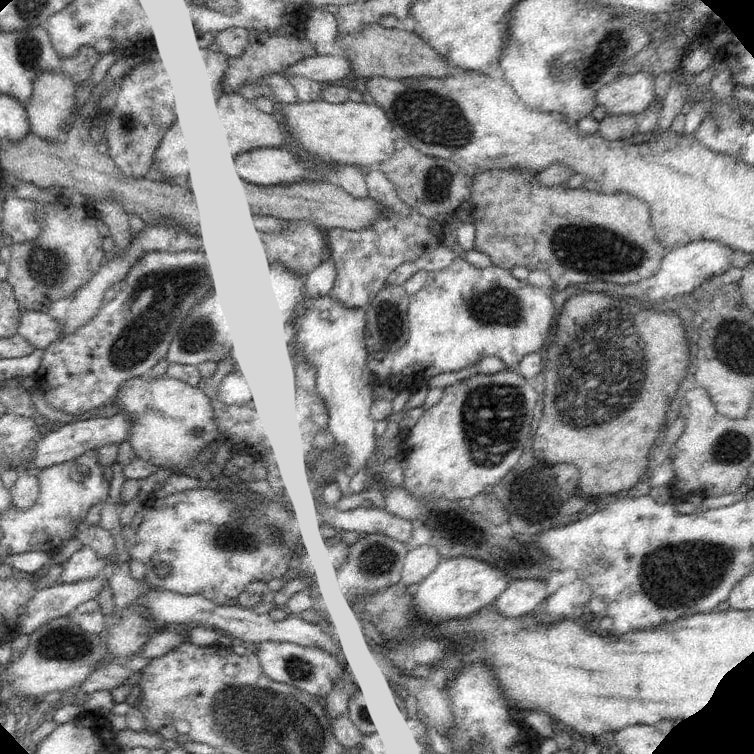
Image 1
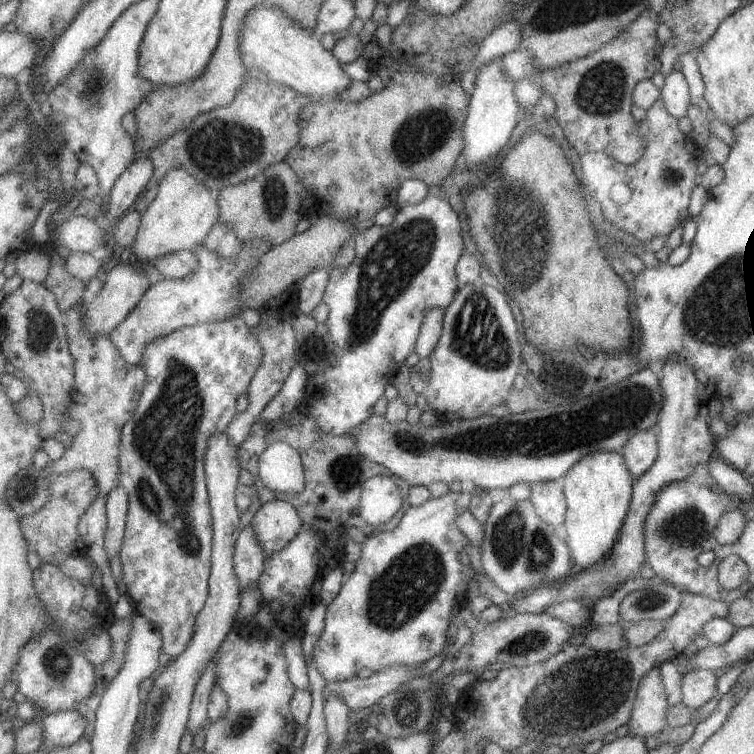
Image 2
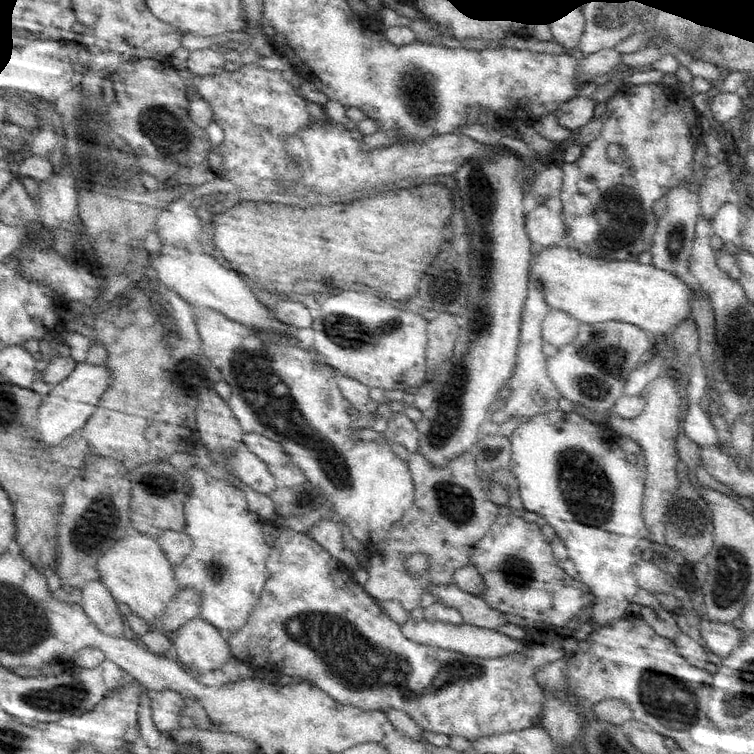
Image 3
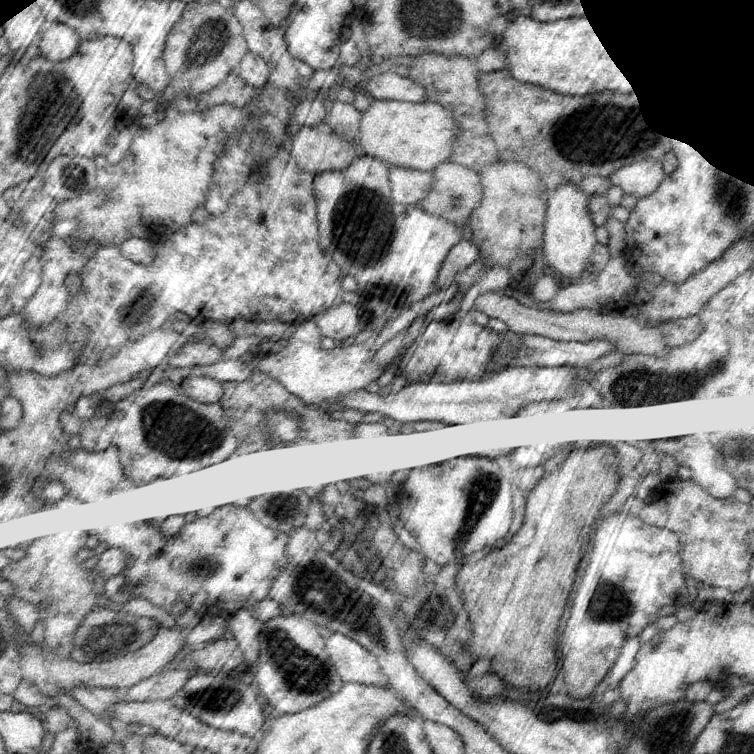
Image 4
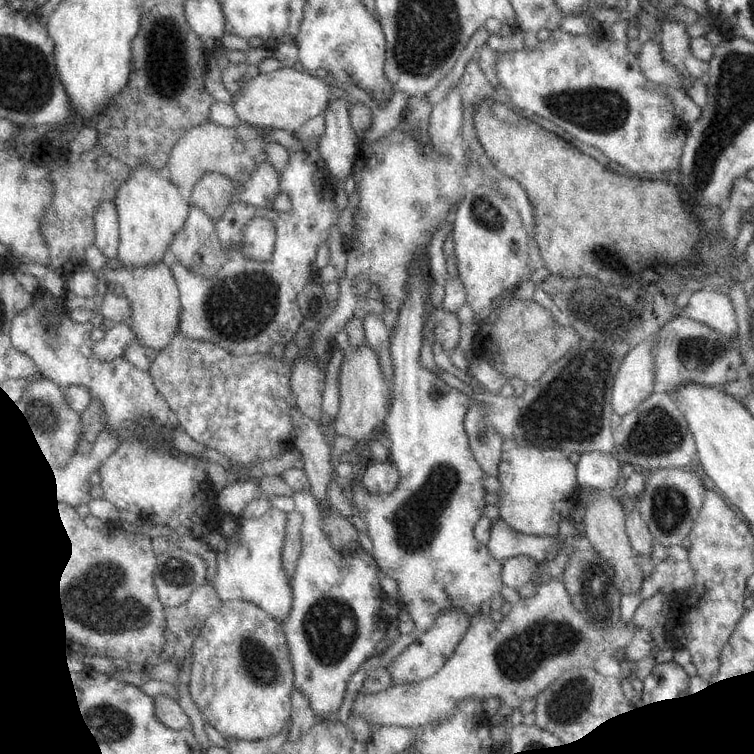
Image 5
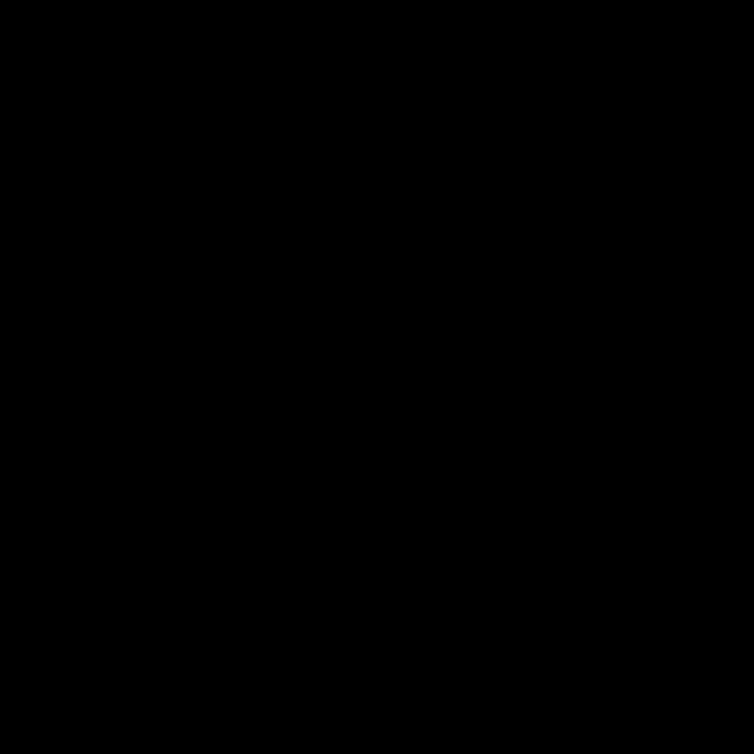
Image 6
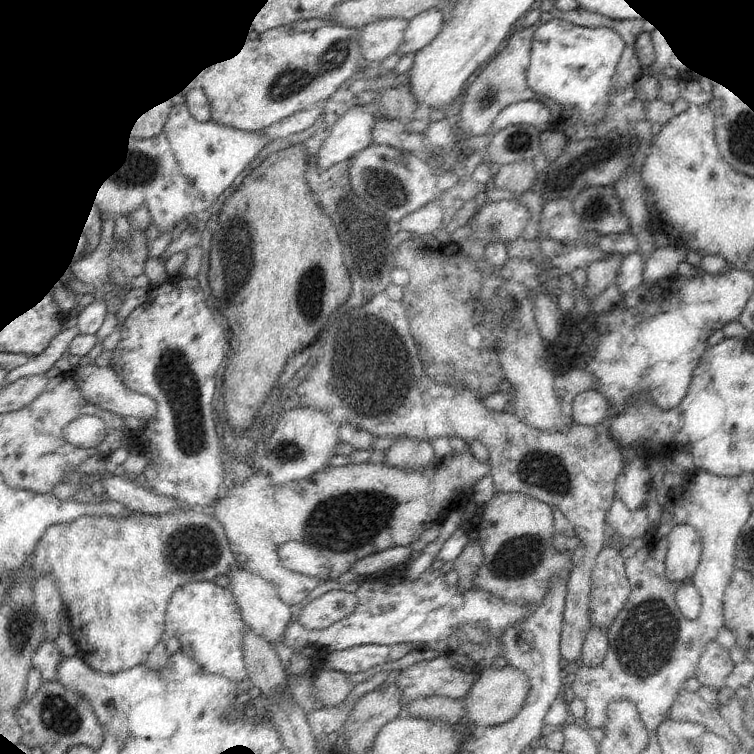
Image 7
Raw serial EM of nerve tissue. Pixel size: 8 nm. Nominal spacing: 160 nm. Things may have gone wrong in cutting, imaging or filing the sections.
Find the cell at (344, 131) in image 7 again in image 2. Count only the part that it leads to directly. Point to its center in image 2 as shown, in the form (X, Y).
(640, 451)

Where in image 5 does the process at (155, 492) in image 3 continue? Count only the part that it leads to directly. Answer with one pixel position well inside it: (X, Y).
(216, 192)

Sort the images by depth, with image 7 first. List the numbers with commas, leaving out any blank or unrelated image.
7, 5, 4, 3, 2, 1

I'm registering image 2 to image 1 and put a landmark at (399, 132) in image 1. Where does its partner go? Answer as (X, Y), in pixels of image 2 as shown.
(211, 194)

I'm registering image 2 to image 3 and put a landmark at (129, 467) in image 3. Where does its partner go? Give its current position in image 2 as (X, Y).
(273, 155)

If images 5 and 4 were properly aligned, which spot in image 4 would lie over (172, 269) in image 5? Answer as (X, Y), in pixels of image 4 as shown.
(387, 157)

